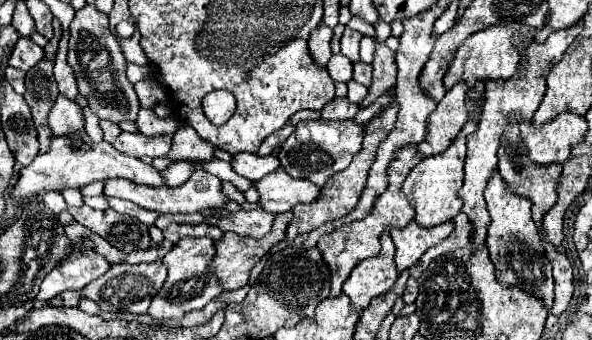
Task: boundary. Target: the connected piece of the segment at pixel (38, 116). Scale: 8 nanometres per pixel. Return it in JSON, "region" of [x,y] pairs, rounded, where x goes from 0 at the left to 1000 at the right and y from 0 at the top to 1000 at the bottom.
{"region":[[[76,171],[66,188],[59,188],[42,224],[42,253],[46,253],[42,294],[52,318],[56,359],[63,376],[63,406],[69,424],[66,447],[79,447],[86,400],[90,400],[86,382],[79,376],[79,335],[86,324],[86,300],[100,276],[93,253],[93,229],[90,229],[90,182]]]}

